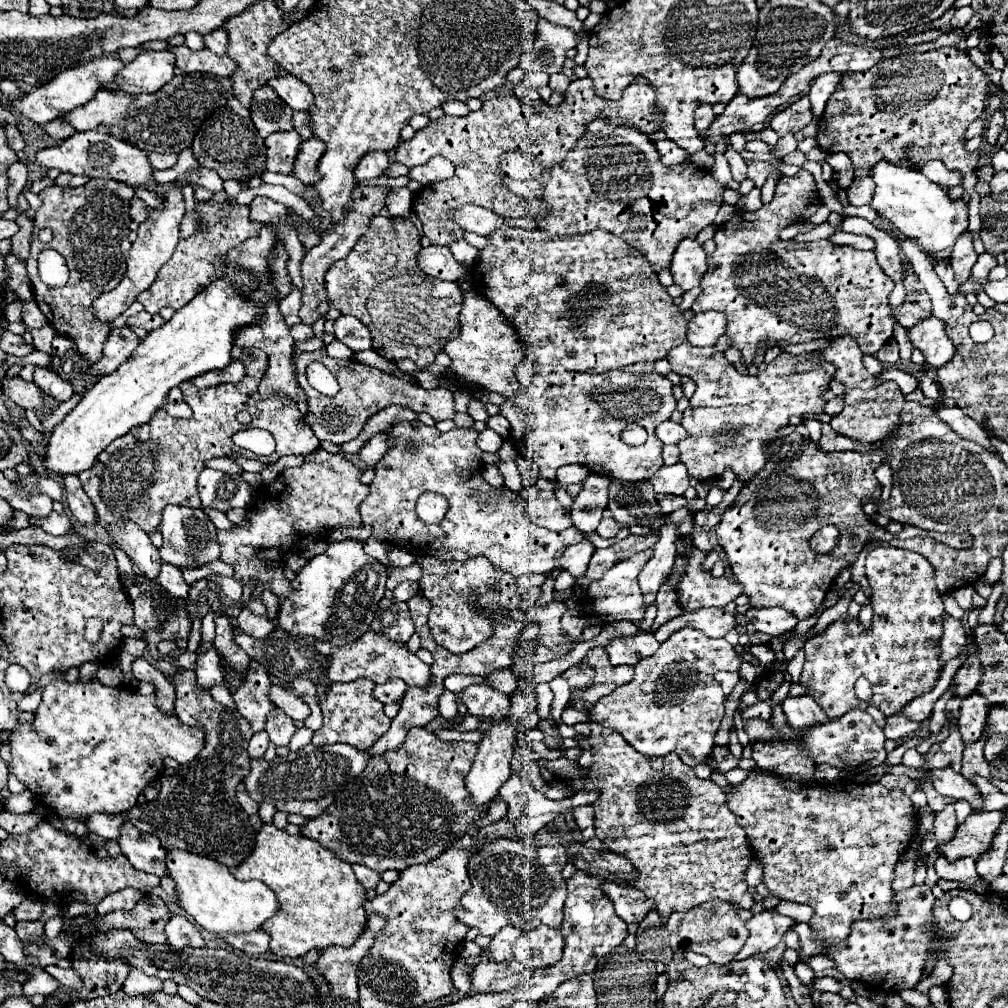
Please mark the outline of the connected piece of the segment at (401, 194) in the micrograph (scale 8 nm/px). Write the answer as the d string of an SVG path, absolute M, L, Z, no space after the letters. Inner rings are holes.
M392 188L390 196L386 196L386 208L392 218L406 218L412 212L414 192L404 188Z

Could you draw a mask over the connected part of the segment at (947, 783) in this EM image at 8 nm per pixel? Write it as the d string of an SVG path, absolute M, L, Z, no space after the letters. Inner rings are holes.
M952 768L932 770L932 784L942 796L948 796L952 800L966 800L974 810L978 812L982 810L984 798L980 790L970 780L966 780L960 772L954 772Z

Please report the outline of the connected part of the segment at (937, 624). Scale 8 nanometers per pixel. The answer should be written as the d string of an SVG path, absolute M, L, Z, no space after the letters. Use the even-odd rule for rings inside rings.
M894 546L876 548L871 550L866 558L866 575L873 591L872 626L864 632L858 618L850 618L850 614L844 614L842 618L834 620L822 634L814 636L810 640L812 644L806 642L804 646L806 660L804 660L804 670L800 674L800 684L808 686L808 692L826 712L828 718L838 718L852 708L866 710L868 706L876 706L882 710L884 716L892 716L900 712L900 708L912 698L930 692L942 670L938 662L938 652L940 652L940 636L942 636L944 602L936 592L934 572L928 560L924 560L924 556L916 552L900 550ZM860 676L864 676L872 684L872 692L874 692L872 698L866 702L860 700L854 690L854 684Z

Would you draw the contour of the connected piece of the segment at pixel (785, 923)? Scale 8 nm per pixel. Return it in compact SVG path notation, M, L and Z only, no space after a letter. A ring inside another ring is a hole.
M774 910L754 914L750 920L746 920L746 928L750 934L746 938L744 948L734 956L734 960L746 960L750 956L768 952L782 940L784 932L790 928L792 922L794 922L792 918L782 916Z

